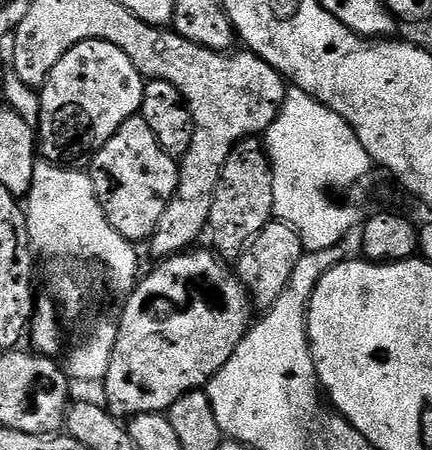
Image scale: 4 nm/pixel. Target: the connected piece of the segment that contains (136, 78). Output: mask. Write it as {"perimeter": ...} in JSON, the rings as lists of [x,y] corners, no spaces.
{"perimeter":[[[89,40],[77,44],[69,52],[65,52],[65,56],[61,56],[61,60],[53,68],[53,72],[48,74],[47,82],[41,88],[39,99],[41,100],[41,116],[39,117],[39,125],[37,127],[37,138],[41,143],[41,154],[48,162],[56,164],[75,164],[78,158],[86,159],[101,148],[105,148],[105,144],[109,144],[109,136],[113,136],[113,132],[117,132],[117,128],[121,128],[121,124],[125,124],[125,120],[136,117],[143,103],[143,87],[145,79],[141,72],[137,72],[137,68],[133,68],[133,60],[129,60],[129,56],[125,56],[125,52],[121,52],[121,48],[117,48],[113,44],[109,44],[105,40]]]}

